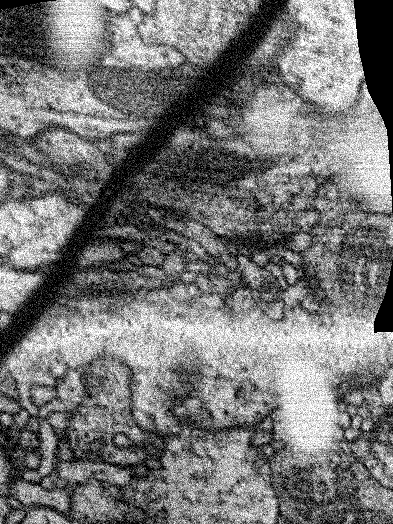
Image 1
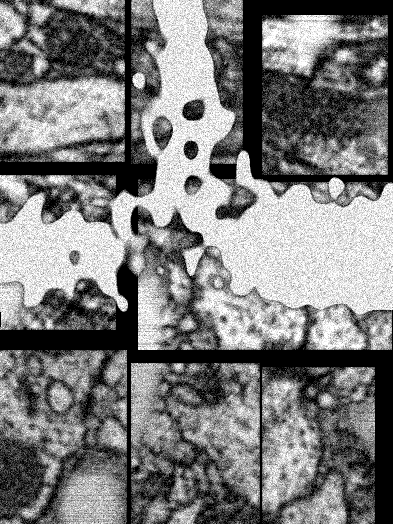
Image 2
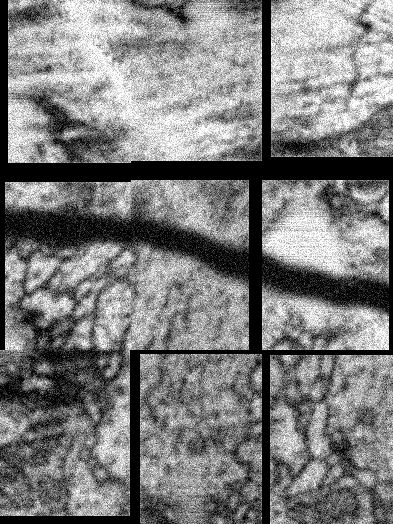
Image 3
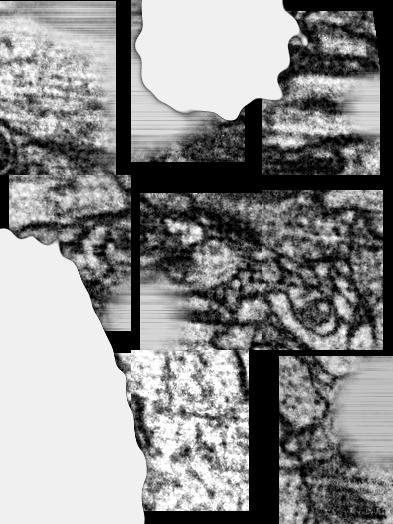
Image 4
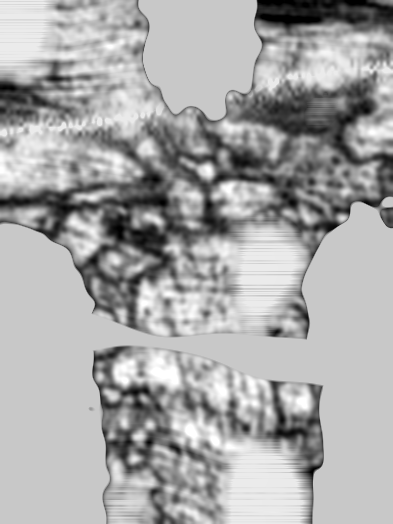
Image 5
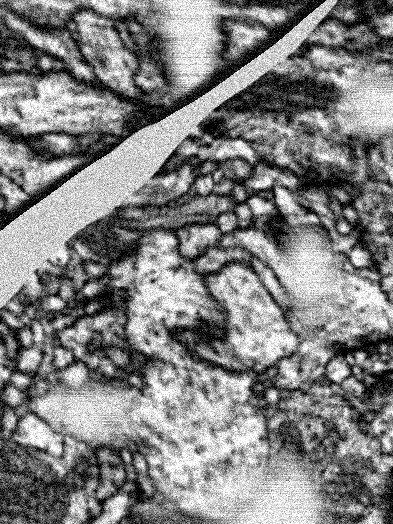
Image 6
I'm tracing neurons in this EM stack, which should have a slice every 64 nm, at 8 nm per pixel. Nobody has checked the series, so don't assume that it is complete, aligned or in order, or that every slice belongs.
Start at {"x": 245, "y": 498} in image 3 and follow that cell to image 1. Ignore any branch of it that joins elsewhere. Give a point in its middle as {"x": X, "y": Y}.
{"x": 91, "y": 503}

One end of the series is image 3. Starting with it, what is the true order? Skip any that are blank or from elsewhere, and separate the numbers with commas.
3, 5, 4, 2, 6, 1

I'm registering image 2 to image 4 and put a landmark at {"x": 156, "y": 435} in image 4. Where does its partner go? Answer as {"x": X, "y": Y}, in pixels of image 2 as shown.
{"x": 218, "y": 387}

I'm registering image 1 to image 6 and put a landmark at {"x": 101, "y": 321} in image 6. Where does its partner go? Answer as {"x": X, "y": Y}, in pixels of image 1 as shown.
{"x": 105, "y": 411}

